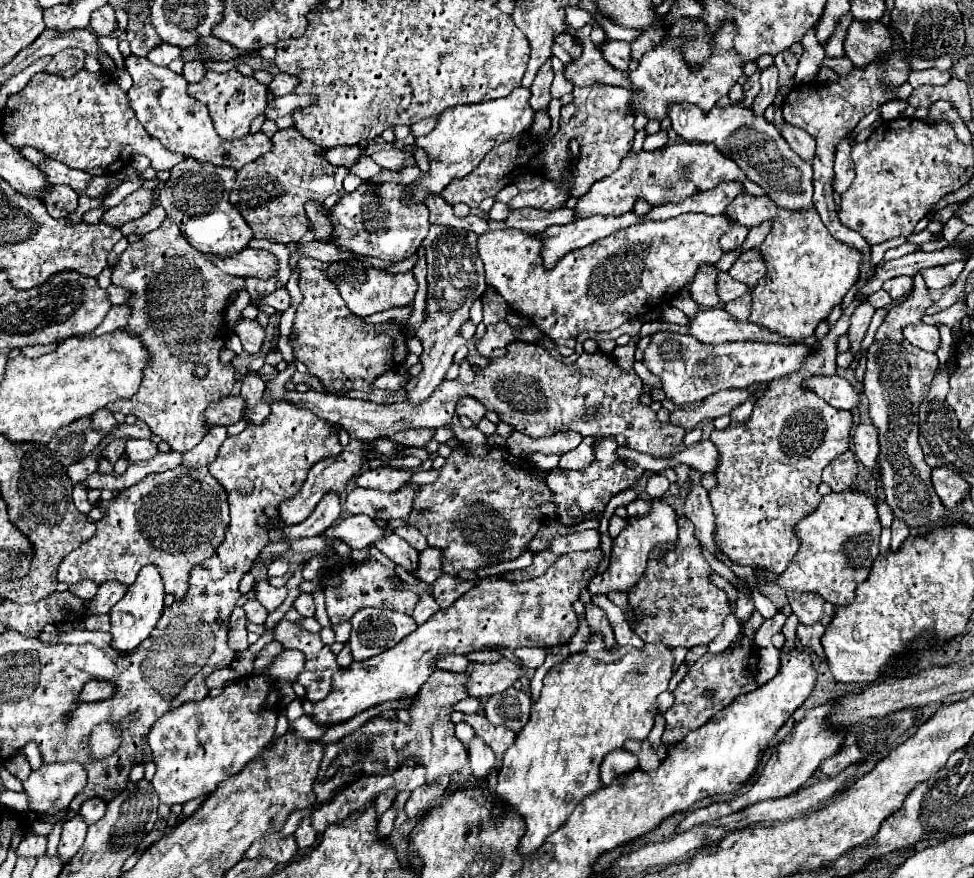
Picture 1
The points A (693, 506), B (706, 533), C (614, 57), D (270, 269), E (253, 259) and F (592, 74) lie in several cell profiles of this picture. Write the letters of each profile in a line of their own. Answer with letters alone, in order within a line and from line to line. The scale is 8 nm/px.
A B
C
D E
F

